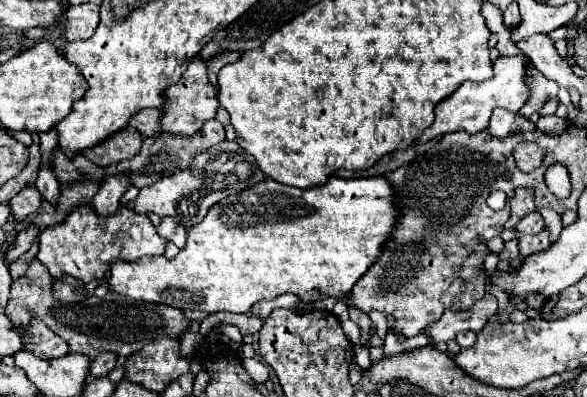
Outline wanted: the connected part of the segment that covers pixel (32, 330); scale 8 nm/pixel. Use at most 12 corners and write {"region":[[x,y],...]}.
{"region":[[34,318],[18,328],[24,348],[44,360],[70,352],[68,344]]}

